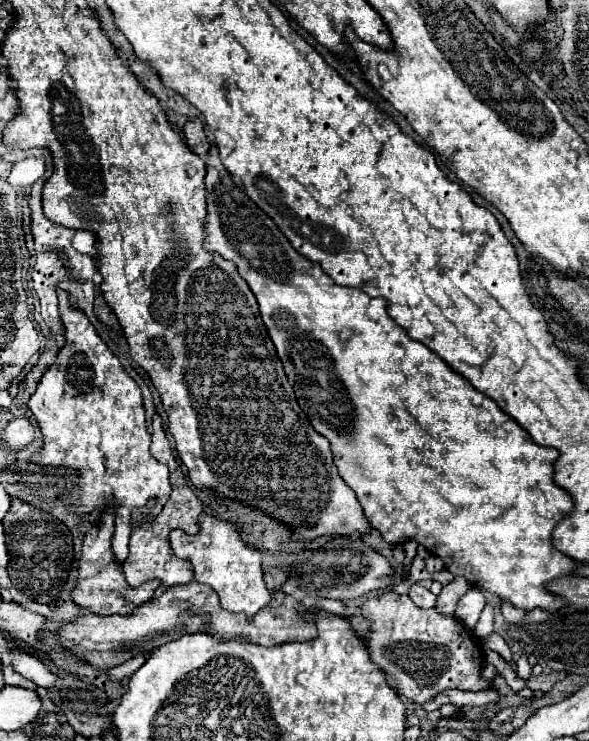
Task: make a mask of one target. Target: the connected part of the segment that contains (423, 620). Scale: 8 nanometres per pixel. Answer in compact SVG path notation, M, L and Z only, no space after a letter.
M385 593L363 603L361 613L371 621L371 635L365 637L371 661L387 675L389 687L413 703L425 703L445 689L483 691L491 683L481 679L479 641L455 617L439 615L435 609L419 609L409 595Z

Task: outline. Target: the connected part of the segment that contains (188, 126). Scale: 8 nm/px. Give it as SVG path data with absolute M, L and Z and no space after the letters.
M189 119L183 127L183 133L185 133L185 143L187 147L199 155L199 157L205 157L207 151L209 151L209 141L207 141L207 135L205 135L205 127L201 123L201 119Z

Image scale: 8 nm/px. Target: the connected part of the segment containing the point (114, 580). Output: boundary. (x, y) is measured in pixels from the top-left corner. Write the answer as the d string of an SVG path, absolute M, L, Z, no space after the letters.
M111 509L107 511L107 515L103 515L103 519L97 525L99 527L93 527L93 531L89 531L85 535L81 557L79 557L79 569L77 569L79 573L77 573L75 587L71 591L71 599L75 605L79 605L91 613L97 613L97 615L129 615L131 611L135 611L135 607L151 601L159 583L149 581L137 589L131 589L127 585L127 581L123 579L121 565L113 561L113 551L111 551L113 513L111 513Z

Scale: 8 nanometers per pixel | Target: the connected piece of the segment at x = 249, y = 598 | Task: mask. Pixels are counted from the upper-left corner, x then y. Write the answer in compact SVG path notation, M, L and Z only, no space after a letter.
M201 515L199 533L185 535L183 531L173 531L169 537L171 549L183 561L189 561L195 573L195 581L209 585L219 595L219 605L225 611L245 613L253 619L259 609L271 601L271 593L265 587L261 571L261 553L243 543L239 531L227 523L209 515Z

